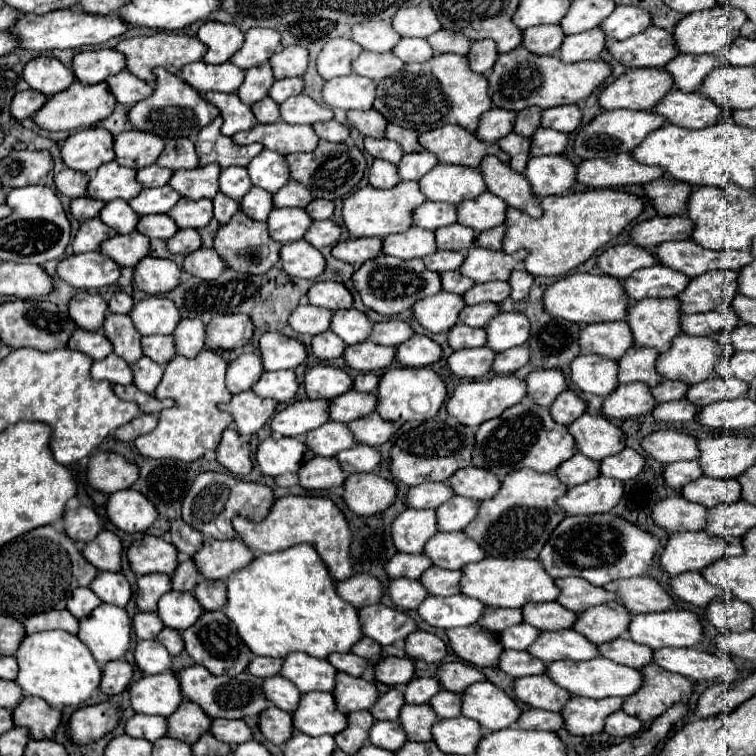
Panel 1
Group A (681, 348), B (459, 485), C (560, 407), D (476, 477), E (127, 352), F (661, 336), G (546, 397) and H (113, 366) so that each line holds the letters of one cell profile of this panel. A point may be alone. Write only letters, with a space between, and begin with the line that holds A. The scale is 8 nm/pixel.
A
B D
C
E
F
G
H

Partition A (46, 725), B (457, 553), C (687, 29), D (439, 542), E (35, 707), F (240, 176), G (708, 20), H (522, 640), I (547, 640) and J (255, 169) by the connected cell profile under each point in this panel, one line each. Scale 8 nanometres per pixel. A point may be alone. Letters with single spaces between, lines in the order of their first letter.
A E
B D
C G
F
H
I
J

